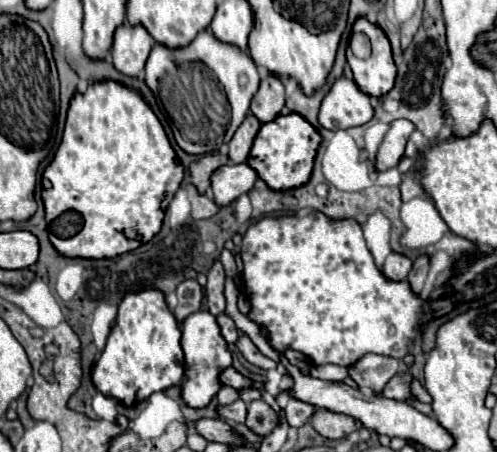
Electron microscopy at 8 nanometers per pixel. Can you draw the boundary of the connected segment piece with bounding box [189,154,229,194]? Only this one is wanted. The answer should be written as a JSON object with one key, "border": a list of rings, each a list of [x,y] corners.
{"border":[[[203,154],[199,160],[195,160],[191,166],[189,166],[189,172],[191,172],[191,182],[193,186],[197,186],[197,190],[201,194],[207,192],[207,188],[211,186],[209,178],[211,174],[223,166],[223,164],[229,164],[229,158],[223,156],[223,154]]]}

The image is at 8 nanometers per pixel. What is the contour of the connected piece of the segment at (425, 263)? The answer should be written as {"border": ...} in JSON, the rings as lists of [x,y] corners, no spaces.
{"border":[[[421,254],[415,262],[413,262],[413,268],[407,276],[407,282],[411,284],[413,292],[421,292],[423,288],[423,282],[427,278],[427,272],[429,272],[429,256],[427,254]]]}

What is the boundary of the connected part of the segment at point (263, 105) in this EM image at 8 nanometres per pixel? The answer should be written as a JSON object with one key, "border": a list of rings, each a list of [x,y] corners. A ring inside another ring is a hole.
{"border":[[[269,74],[261,80],[257,94],[251,100],[251,112],[261,122],[275,120],[285,106],[285,88],[275,74]]]}

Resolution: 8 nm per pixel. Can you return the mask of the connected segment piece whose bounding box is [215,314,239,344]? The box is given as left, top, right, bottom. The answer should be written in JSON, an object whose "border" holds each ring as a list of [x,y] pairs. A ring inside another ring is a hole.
{"border":[[[217,314],[217,324],[221,326],[221,336],[229,342],[229,344],[235,344],[235,340],[239,338],[239,330],[235,328],[233,320],[227,316],[227,314]]]}

